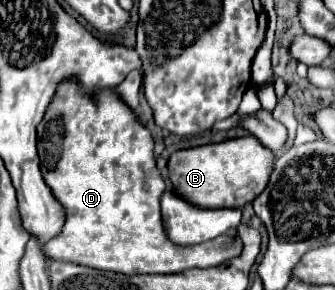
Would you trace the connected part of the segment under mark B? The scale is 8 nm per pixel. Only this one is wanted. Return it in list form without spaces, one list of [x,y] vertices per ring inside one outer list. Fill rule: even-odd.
[[[246,135],[222,143],[208,143],[192,149],[174,151],[168,159],[168,179],[172,191],[196,207],[244,207],[266,187],[272,173],[274,155],[256,137]]]

